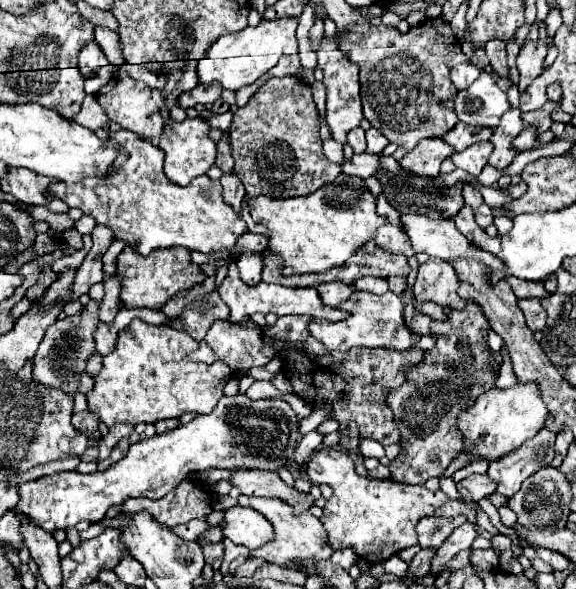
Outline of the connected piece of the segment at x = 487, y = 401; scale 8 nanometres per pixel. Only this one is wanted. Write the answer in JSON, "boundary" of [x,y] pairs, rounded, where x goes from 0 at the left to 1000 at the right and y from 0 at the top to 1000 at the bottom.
{"boundary":[[[924,647],[917,650],[892,650],[882,660],[851,660],[847,667],[833,671],[826,684],[806,694],[795,708],[795,728],[809,742],[806,762],[819,769],[823,779],[847,776],[847,783],[861,783],[885,769],[889,762],[903,759],[913,745],[934,739],[951,711],[951,694],[941,681],[938,657]]]}

